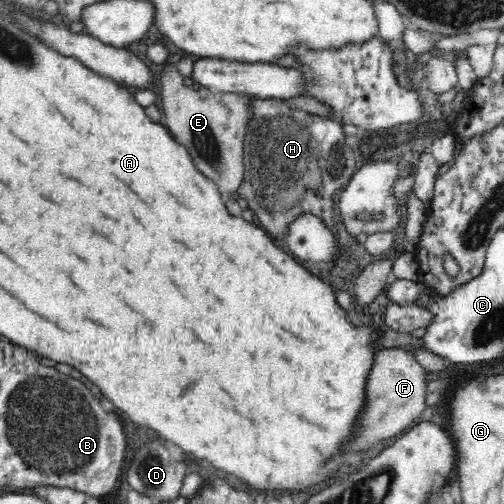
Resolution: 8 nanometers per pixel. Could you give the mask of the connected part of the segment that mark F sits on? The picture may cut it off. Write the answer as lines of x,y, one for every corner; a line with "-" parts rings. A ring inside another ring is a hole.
392,347
378,351
369,374
367,384
367,405
363,412
362,422
355,432
354,440
348,444
348,450
368,450
372,444
391,436
400,436
408,426
422,416
428,404
426,402
427,382
426,370
416,357
412,349
406,347

